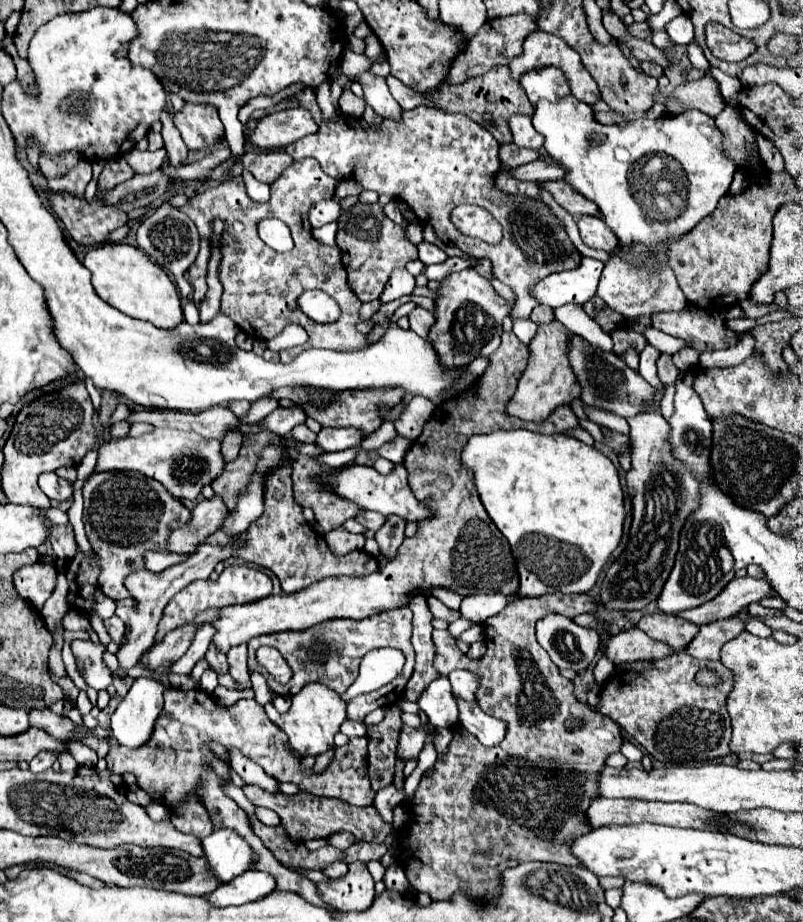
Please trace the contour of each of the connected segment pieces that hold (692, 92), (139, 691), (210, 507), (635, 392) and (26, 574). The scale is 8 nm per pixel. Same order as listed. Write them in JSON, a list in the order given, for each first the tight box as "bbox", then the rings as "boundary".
[{"bbox":[655,76,727,118],"boundary":[[[703,76],[701,80],[695,82],[683,82],[679,84],[669,98],[657,94],[655,102],[667,104],[669,100],[677,100],[685,110],[699,110],[711,118],[719,116],[727,102],[721,98],[719,84],[711,76]]]},{"bbox":[111,666,171,748],"boundary":[[[165,666],[161,670],[153,670],[153,676],[141,676],[133,682],[133,686],[129,688],[127,696],[123,698],[123,702],[117,706],[117,710],[113,712],[111,716],[111,730],[113,730],[113,738],[127,746],[127,748],[137,748],[137,746],[143,746],[151,732],[153,732],[153,726],[155,726],[155,720],[163,708],[163,684],[161,684],[161,676],[163,674],[169,674],[171,668]]]},{"bbox":[167,496,227,554],"boundary":[[[213,496],[213,500],[201,500],[193,510],[191,518],[185,526],[179,526],[171,532],[167,540],[167,552],[171,554],[195,554],[205,538],[217,530],[217,522],[221,522],[221,510],[227,510],[225,504]]]},{"bbox":[569,336,655,418],"boundary":[[[575,336],[571,340],[571,352],[569,352],[571,366],[577,374],[577,380],[583,388],[581,400],[589,406],[609,410],[613,414],[619,414],[623,418],[629,418],[633,414],[639,414],[645,410],[645,406],[655,398],[655,390],[641,378],[639,372],[631,370],[621,358],[617,358],[613,352],[601,354],[599,350],[591,350],[589,342],[581,336]]]},{"bbox":[13,562,57,610],"boundary":[[[45,562],[23,566],[13,574],[15,590],[35,610],[43,608],[45,600],[55,590],[55,582],[57,582],[57,568],[55,564],[45,564]]]}]

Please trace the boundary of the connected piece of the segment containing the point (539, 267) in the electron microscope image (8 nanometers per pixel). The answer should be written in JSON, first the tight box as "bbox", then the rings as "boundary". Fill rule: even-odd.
{"bbox":[287,88,581,318],"boundary":[[[311,88],[295,98],[301,102],[301,108],[307,108],[313,118],[317,118],[319,132],[289,144],[287,152],[295,160],[307,156],[315,158],[323,172],[337,180],[355,180],[365,190],[391,194],[397,200],[407,202],[421,222],[433,226],[443,244],[457,246],[469,256],[491,260],[495,278],[517,294],[517,308],[510,313],[510,318],[527,318],[537,306],[537,302],[529,298],[529,286],[533,286],[533,282],[539,282],[553,272],[573,270],[581,264],[581,254],[569,240],[565,224],[547,204],[529,198],[527,206],[525,196],[507,196],[495,188],[495,176],[501,166],[497,140],[465,114],[417,106],[413,110],[403,110],[399,122],[387,120],[385,132],[383,124],[369,126],[363,120],[353,120],[343,114],[325,122]],[[459,204],[479,204],[489,210],[503,226],[503,240],[499,244],[487,244],[463,236],[451,222],[451,210]]]}

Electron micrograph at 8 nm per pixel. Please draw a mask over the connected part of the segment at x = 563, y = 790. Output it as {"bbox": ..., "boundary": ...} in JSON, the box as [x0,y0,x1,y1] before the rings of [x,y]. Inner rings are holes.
{"bbox":[399,594,625,900],"boundary":[[[543,594],[537,598],[519,598],[507,604],[499,614],[483,624],[487,652],[479,660],[469,660],[457,646],[447,630],[433,630],[433,642],[437,648],[435,668],[447,676],[455,668],[469,670],[479,676],[479,688],[475,692],[479,708],[495,718],[507,722],[507,736],[501,746],[487,748],[469,732],[453,732],[453,740],[445,754],[437,756],[431,772],[423,772],[415,790],[409,824],[405,826],[407,850],[411,856],[399,860],[405,868],[407,880],[421,892],[427,892],[433,900],[447,900],[453,892],[465,890],[475,898],[491,898],[499,890],[499,874],[505,868],[519,866],[523,862],[557,862],[563,866],[581,866],[571,856],[571,844],[575,838],[587,834],[587,808],[601,796],[597,790],[597,778],[605,766],[607,756],[619,752],[625,738],[621,726],[603,714],[595,714],[587,704],[575,700],[573,684],[563,678],[545,658],[545,650],[537,646],[535,622],[547,614],[577,616],[593,612],[597,604],[587,594]],[[577,716],[583,720],[583,728],[575,732],[565,730],[565,720]]]}

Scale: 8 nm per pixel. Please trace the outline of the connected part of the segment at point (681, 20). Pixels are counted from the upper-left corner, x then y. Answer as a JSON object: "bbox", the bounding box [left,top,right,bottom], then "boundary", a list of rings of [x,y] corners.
{"bbox":[665,14,693,44],"boundary":[[[681,14],[665,26],[665,32],[675,44],[689,44],[693,40],[693,22],[687,18],[687,14]]]}

